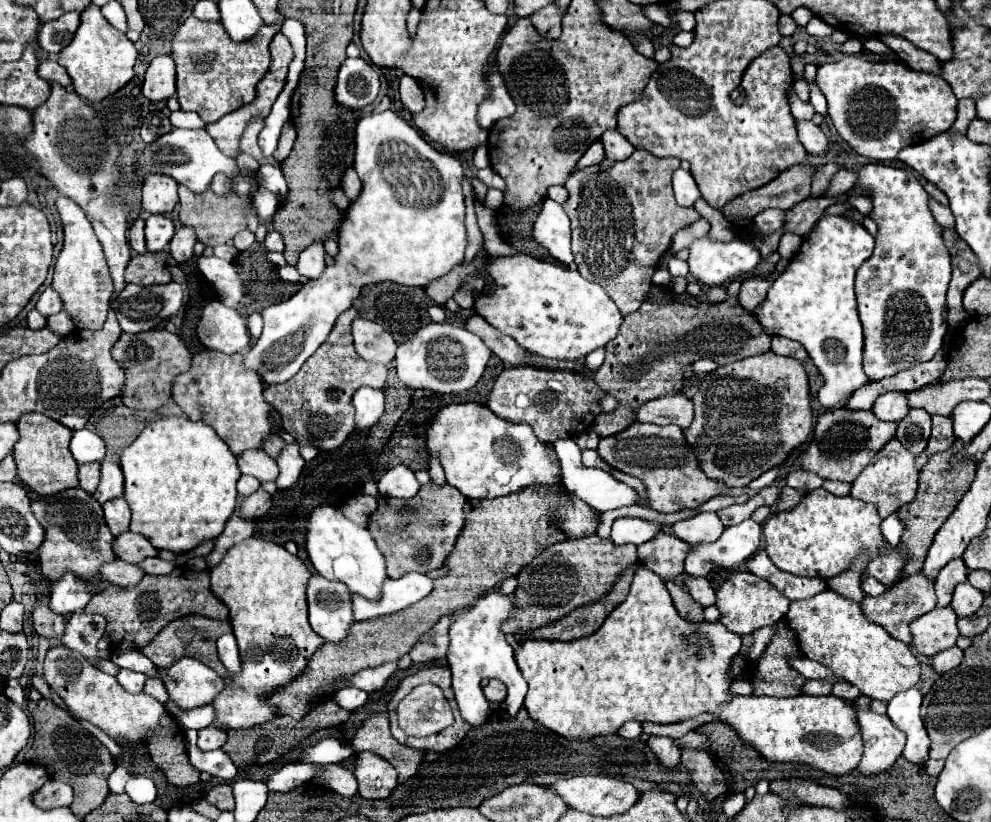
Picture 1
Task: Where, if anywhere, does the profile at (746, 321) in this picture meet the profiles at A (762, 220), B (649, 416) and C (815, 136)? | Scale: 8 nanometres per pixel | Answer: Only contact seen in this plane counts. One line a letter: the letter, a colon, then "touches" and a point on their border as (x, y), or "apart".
A: apart
B: touches (650, 400)
C: apart

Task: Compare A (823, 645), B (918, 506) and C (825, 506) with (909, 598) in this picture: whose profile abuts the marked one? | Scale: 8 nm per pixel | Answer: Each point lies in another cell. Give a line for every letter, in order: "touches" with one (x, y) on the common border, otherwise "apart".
A: touches (881, 626)
B: touches (912, 574)
C: touches (894, 584)

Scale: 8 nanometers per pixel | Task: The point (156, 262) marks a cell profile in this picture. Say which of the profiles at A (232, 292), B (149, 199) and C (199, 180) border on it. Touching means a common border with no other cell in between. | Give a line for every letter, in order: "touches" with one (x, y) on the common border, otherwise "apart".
A: apart
B: apart
C: apart

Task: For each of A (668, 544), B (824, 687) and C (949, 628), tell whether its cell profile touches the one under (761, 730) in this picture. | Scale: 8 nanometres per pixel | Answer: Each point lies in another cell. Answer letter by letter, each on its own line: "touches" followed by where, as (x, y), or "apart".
A: touches (651, 570)
B: touches (815, 695)
C: apart

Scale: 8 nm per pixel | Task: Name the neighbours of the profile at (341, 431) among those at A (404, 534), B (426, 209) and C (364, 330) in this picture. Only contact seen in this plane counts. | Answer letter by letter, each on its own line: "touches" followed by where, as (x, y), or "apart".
A: apart
B: touches (313, 351)
C: touches (355, 347)

